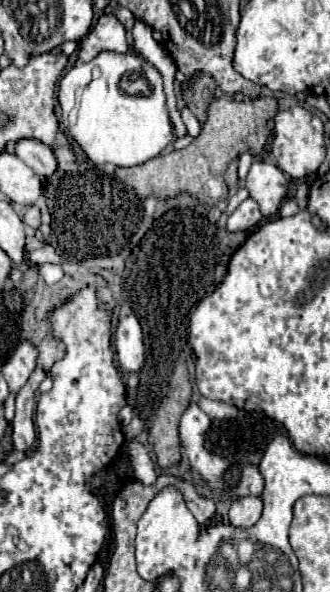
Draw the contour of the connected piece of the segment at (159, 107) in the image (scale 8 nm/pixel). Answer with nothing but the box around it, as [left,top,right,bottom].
[59,51,173,167]

